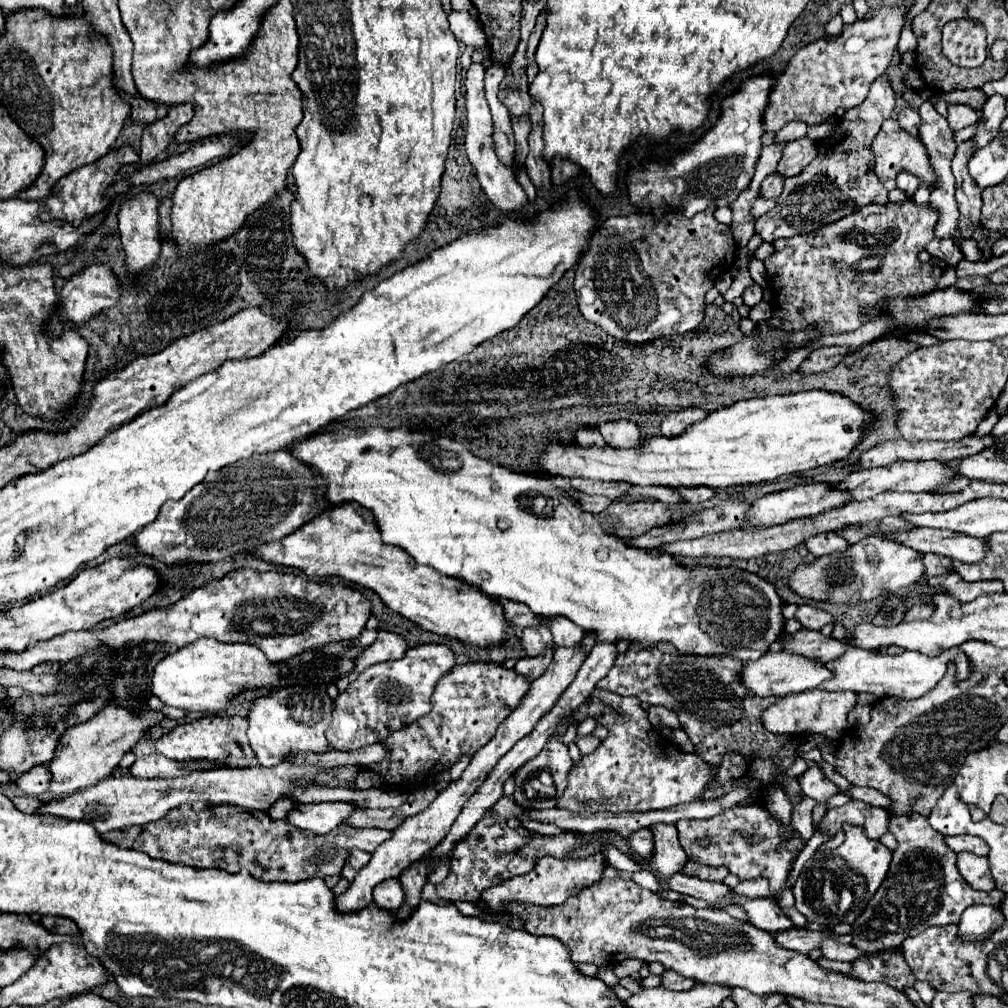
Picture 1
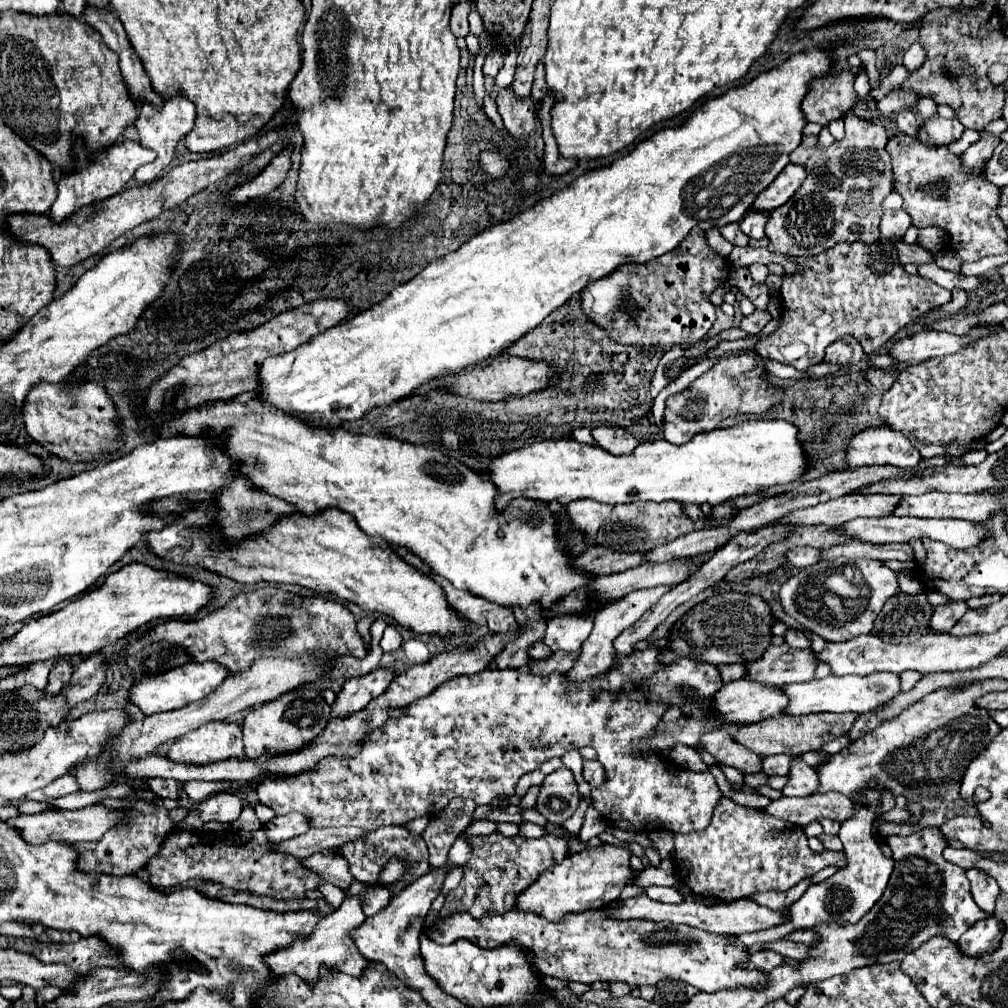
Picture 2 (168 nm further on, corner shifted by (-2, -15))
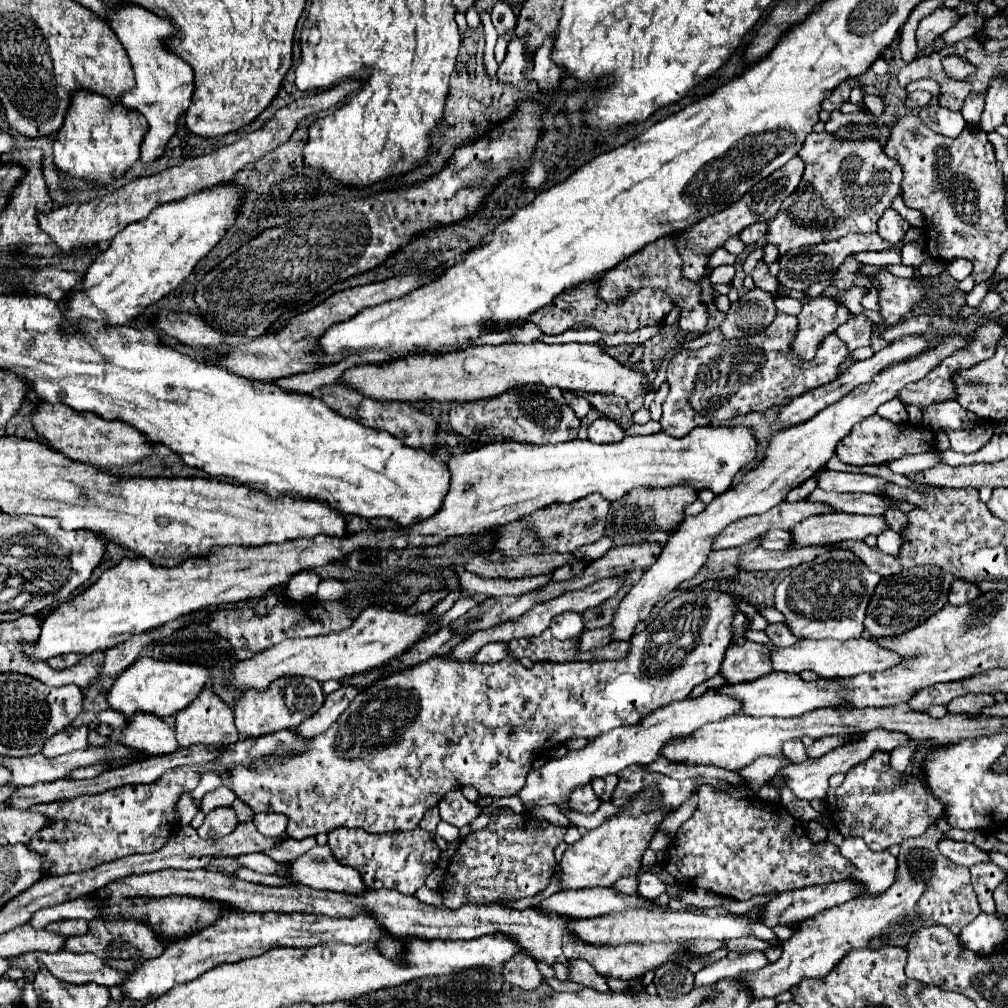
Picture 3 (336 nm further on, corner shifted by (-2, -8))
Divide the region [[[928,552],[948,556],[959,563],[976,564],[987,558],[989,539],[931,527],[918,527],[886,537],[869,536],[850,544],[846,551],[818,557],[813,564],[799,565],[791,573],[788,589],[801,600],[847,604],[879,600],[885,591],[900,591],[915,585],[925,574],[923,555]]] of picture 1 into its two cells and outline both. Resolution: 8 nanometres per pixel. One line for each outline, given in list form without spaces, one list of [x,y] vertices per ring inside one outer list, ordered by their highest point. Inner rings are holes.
[[[918,527],[886,538],[898,540],[922,554],[941,554],[964,564],[976,564],[989,554],[988,538],[968,536],[949,529]]]
[[[869,536],[850,544],[846,551],[818,557],[813,564],[799,565],[792,571],[788,589],[798,599],[858,604],[879,600],[885,591],[900,591],[915,585],[925,574],[922,552],[886,537]]]

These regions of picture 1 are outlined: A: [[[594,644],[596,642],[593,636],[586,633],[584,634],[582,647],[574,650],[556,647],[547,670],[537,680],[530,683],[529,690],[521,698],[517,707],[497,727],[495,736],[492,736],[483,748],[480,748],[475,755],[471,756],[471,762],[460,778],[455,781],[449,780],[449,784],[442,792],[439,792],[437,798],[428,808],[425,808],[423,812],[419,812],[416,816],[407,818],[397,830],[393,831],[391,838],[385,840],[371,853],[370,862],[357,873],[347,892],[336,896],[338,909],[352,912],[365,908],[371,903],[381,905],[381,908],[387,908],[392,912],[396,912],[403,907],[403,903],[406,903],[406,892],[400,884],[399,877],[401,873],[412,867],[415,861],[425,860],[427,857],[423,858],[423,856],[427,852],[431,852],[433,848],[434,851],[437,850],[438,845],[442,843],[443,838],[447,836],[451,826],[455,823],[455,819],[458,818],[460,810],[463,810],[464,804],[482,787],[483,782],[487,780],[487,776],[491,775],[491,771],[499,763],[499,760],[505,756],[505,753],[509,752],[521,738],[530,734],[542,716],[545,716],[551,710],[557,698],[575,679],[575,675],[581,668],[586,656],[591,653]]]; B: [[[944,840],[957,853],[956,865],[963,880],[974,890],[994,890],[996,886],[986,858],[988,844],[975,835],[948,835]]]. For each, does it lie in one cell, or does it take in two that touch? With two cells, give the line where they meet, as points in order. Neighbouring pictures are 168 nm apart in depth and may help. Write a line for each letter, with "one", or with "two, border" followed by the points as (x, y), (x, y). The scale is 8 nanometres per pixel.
A: two, border (398, 877), (383, 879), (372, 890), (373, 902)
B: two, border (957, 853), (971, 851), (985, 857)

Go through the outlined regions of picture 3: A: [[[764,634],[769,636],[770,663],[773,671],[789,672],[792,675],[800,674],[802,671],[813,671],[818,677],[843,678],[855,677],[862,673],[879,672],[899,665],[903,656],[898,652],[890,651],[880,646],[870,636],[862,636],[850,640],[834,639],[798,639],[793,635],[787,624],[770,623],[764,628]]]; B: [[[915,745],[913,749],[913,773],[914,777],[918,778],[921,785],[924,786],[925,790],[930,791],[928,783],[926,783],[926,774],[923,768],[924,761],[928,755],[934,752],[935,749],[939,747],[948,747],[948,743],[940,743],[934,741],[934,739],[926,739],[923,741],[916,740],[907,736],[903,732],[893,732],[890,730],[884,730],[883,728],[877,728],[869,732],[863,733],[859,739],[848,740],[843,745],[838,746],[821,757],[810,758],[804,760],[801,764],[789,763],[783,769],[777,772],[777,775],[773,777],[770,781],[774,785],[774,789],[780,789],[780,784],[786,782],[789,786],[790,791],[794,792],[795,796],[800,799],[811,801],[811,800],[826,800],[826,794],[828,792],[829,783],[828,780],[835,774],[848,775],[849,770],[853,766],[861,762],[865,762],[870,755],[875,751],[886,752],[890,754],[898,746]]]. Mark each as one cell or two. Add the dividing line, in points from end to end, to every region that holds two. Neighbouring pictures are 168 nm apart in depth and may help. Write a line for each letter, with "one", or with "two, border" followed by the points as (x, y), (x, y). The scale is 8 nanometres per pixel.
A: two, border (797, 638), (794, 643), (788, 646), (777, 646), (775, 644), (770, 646)
B: one

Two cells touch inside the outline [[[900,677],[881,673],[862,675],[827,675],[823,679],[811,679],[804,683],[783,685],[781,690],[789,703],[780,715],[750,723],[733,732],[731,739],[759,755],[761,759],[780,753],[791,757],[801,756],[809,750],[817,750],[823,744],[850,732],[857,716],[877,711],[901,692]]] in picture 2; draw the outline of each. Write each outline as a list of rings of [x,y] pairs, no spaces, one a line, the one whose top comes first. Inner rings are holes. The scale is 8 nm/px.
[[[881,673],[862,675],[827,675],[823,679],[811,679],[804,683],[794,683],[783,685],[781,690],[789,698],[789,703],[783,711],[784,715],[798,717],[816,713],[854,713],[864,714],[877,711],[881,705],[884,705],[895,695],[901,692],[900,677],[895,674]]]
[[[850,712],[843,714],[816,713],[798,717],[781,713],[780,715],[757,721],[757,723],[740,726],[737,732],[733,732],[731,739],[735,743],[743,745],[749,751],[753,751],[761,759],[765,759],[769,755],[779,755],[780,753],[791,757],[801,756],[809,750],[817,750],[823,744],[828,743],[828,741],[832,741],[840,737],[840,735],[850,732],[856,722],[857,716],[858,714]]]

